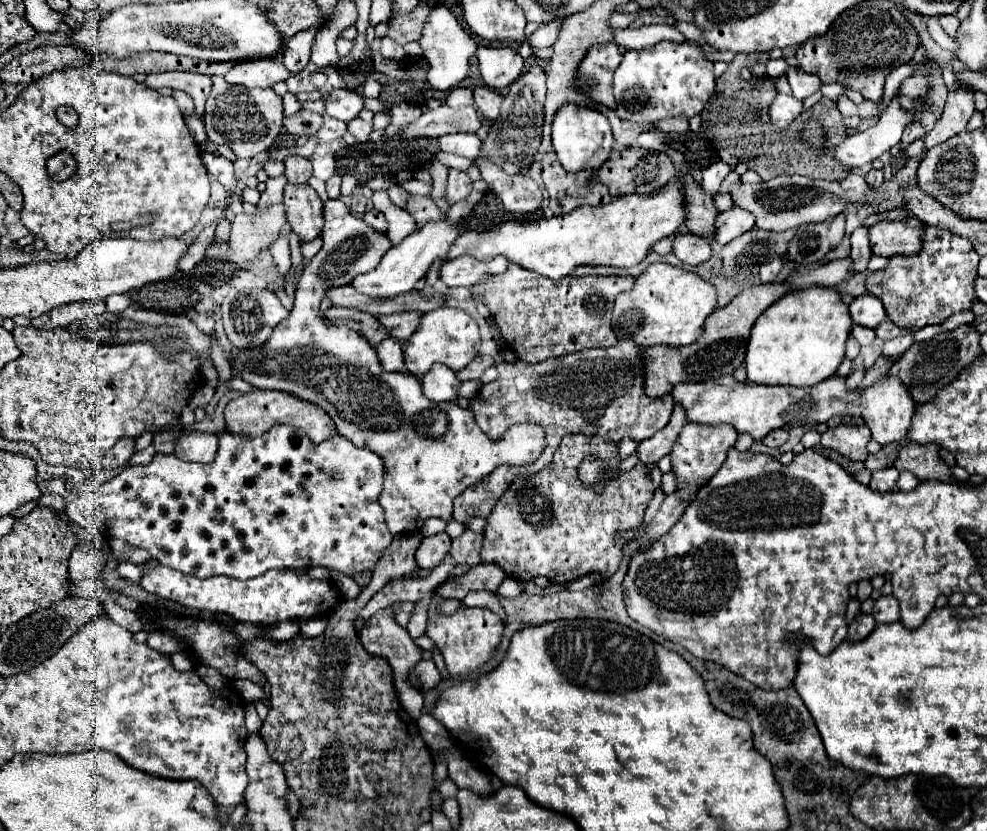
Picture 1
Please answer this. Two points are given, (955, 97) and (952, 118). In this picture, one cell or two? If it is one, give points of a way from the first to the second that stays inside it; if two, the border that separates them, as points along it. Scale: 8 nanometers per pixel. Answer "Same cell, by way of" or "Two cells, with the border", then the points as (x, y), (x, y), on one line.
Same cell, by way of (953, 108)

